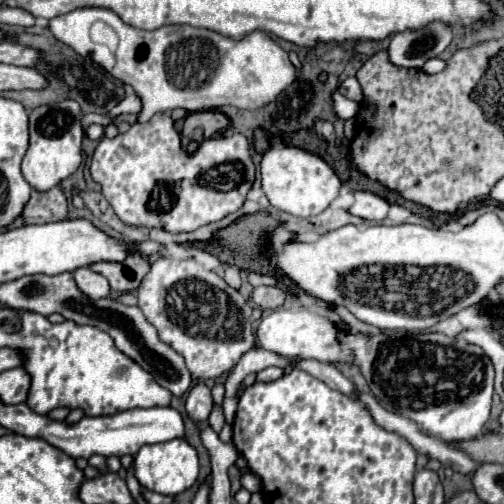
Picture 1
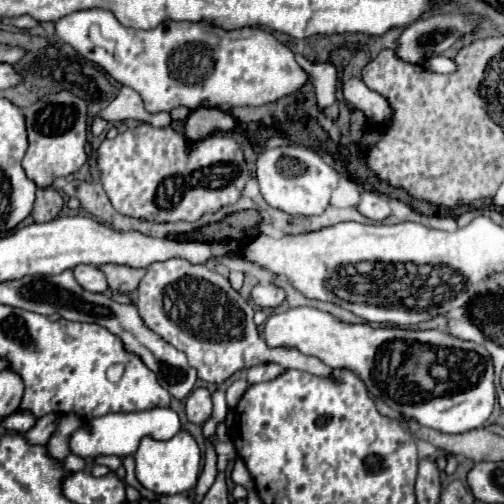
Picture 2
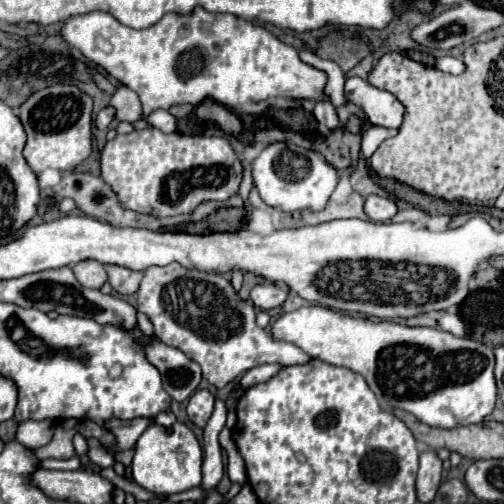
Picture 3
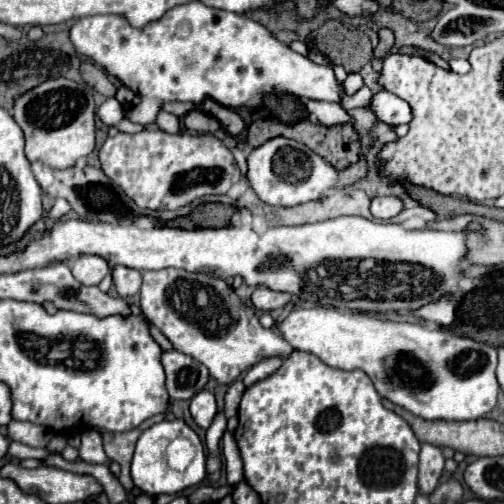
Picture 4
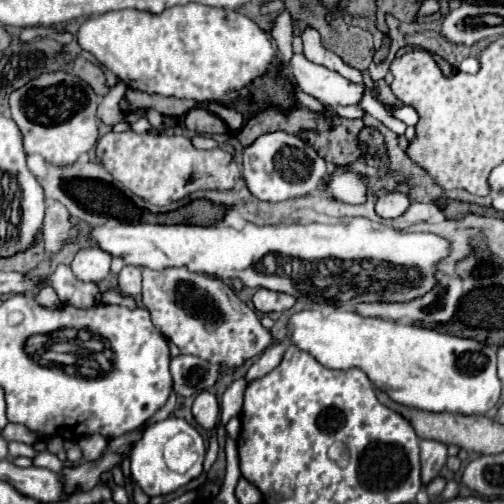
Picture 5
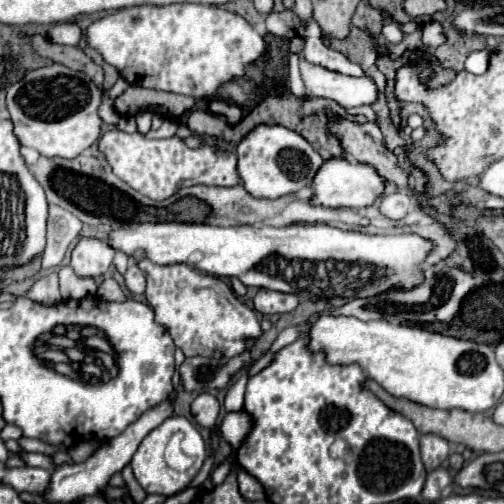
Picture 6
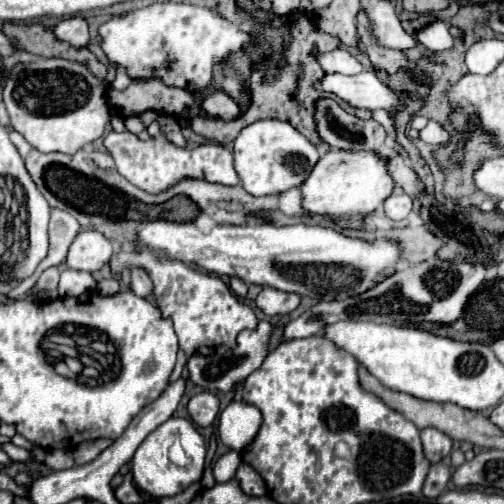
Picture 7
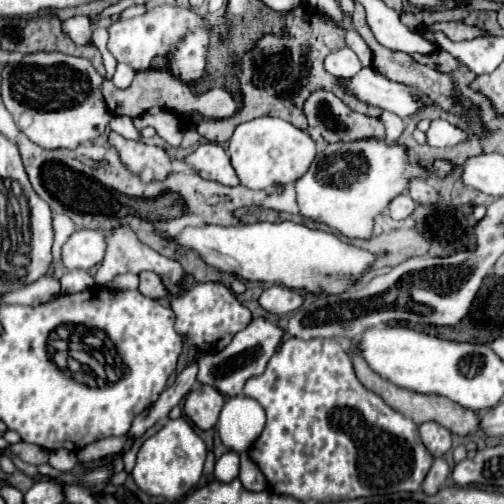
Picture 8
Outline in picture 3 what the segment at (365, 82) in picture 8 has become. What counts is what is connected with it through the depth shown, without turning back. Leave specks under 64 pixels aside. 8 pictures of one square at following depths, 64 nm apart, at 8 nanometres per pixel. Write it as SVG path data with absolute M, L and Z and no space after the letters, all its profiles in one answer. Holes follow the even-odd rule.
M200 6L190 14L170 12L144 30L128 28L112 14L90 12L66 20L62 36L88 60L134 90L140 96L144 116L172 104L198 106L204 98L212 98L226 108L272 96L330 100L324 92L326 72L302 62L292 46L280 42L264 26L232 14L214 14Z

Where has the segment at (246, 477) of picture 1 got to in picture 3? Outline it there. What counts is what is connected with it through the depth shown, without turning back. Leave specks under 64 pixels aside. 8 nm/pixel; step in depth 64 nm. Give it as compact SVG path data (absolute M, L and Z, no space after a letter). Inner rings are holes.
M224 428L224 430L220 432L220 446L222 446L222 450L225 451L228 457L227 474L230 476L230 482L238 482L238 484L246 482L244 460L242 460L242 456L240 456L240 452L238 452L238 448L236 444L234 444L228 428Z

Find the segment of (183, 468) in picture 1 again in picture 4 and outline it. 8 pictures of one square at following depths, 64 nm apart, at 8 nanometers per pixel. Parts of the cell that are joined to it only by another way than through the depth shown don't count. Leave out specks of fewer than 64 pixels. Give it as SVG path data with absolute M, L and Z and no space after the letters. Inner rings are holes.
M164 420L160 424L154 424L150 426L146 432L142 432L142 436L138 438L136 442L136 450L134 450L134 458L132 458L132 480L134 480L134 486L140 488L144 494L148 496L160 496L160 494L178 494L180 490L184 488L190 488L190 486L196 486L198 482L202 482L202 478L206 476L206 454L204 454L204 446L198 438L198 434L184 422L184 420ZM176 436L186 436L194 442L196 446L196 458L194 462L188 466L186 472L176 472L176 470L170 470L170 466L166 464L166 458L164 458L164 450L168 446L170 440L174 440Z

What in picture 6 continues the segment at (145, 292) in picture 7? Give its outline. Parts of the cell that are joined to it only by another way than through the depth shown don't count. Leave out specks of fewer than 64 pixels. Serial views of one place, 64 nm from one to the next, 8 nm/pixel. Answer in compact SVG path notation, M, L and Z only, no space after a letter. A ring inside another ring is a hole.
M132 262L126 272L126 286L134 296L142 296L146 292L146 274Z

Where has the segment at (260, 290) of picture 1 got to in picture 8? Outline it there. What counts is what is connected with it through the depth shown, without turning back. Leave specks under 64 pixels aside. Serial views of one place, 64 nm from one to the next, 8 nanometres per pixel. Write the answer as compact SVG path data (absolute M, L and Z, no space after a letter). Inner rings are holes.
M270 286L262 292L258 302L266 312L292 314L302 306L304 298L298 290L292 290L292 288L286 288L286 286Z

